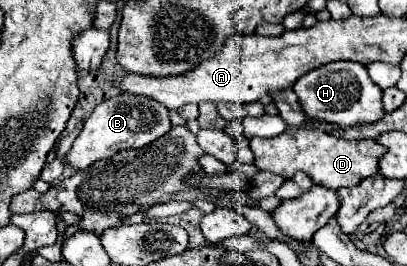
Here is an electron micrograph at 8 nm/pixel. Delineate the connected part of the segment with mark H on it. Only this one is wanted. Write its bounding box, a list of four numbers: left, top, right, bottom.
[293,61,385,127]

